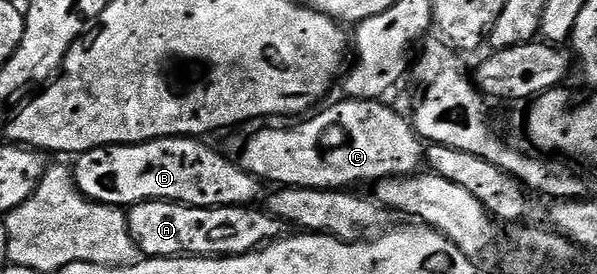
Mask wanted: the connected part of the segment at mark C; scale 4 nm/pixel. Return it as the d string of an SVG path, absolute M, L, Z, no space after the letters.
M341 98L341 103L329 102L323 109L317 110L315 113L309 114L297 127L268 127L272 125L264 125L261 131L256 131L244 143L244 148L238 154L238 162L242 169L246 169L246 173L250 173L254 177L258 177L265 184L279 185L280 187L313 187L314 189L348 189L353 185L351 183L368 183L375 184L378 179L385 179L391 175L414 175L421 170L422 164L425 162L424 149L425 144L416 133L416 128L412 126L407 118L404 119L392 107L387 107L387 102L377 101L374 99L349 99Z

